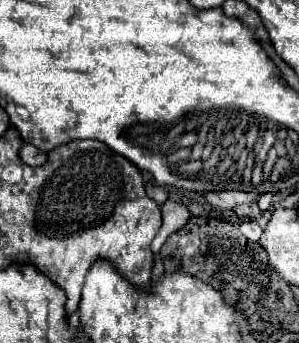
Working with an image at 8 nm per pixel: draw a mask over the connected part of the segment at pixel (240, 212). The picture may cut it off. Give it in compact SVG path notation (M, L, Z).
M244 204L244 206L234 208L234 212L236 212L236 216L240 216L240 218L255 219L261 210L258 208L258 204Z

